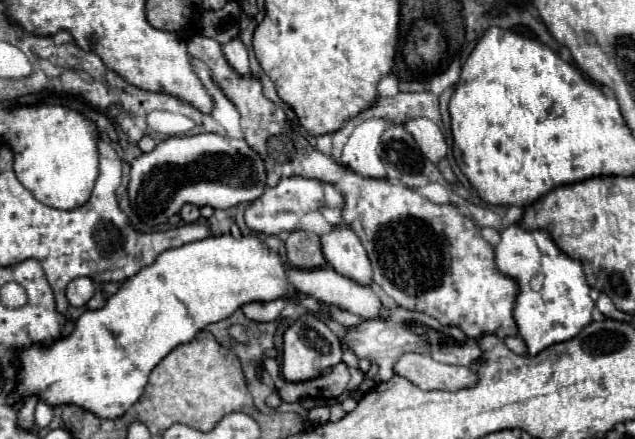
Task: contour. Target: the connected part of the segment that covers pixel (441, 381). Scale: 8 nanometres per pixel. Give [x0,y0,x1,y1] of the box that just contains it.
[395,352,477,392]

